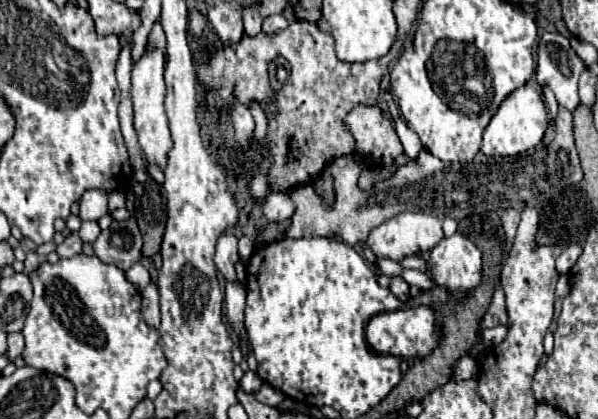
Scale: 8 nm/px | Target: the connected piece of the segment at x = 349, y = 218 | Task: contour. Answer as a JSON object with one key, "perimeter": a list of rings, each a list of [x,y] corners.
{"perimeter":[[[562,105],[558,107],[556,117],[556,139],[548,147],[532,149],[530,155],[524,153],[512,159],[490,163],[450,165],[448,161],[440,161],[438,157],[422,149],[416,161],[398,167],[390,179],[376,183],[368,191],[362,191],[358,187],[360,169],[358,165],[354,165],[352,157],[334,159],[330,163],[330,173],[336,175],[336,195],[332,207],[326,207],[326,203],[312,191],[310,185],[294,189],[290,197],[292,201],[296,201],[296,213],[292,217],[290,227],[284,231],[284,237],[310,237],[312,229],[316,229],[316,237],[336,237],[346,241],[348,245],[356,245],[360,241],[366,241],[368,233],[376,225],[402,211],[422,211],[440,219],[464,219],[466,213],[476,215],[484,211],[498,211],[498,207],[512,207],[522,211],[524,207],[536,207],[544,203],[544,199],[548,201],[548,189],[560,191],[568,185],[582,181],[582,169],[572,137],[572,113]]]}

